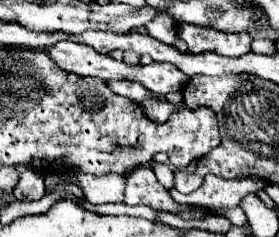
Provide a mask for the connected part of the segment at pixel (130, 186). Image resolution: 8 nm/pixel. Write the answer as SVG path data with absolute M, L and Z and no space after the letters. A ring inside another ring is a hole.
M139 166L131 176L127 176L127 188L125 188L125 204L145 204L153 208L155 212L171 212L185 220L203 220L207 216L207 210L193 204L177 204L169 190L159 184L153 170L149 166Z

